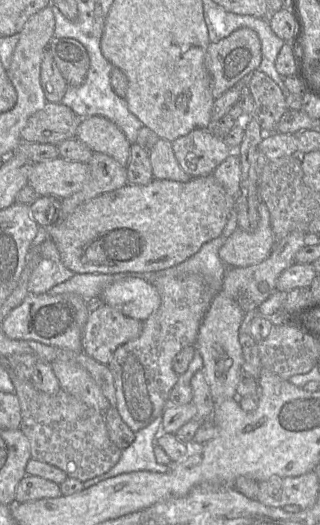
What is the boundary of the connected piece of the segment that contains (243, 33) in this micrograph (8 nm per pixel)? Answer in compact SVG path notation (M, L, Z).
M247 27L234 30L216 43L209 43L205 66L215 98L253 73L261 63L261 43L257 33Z

